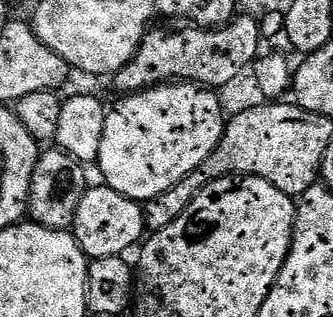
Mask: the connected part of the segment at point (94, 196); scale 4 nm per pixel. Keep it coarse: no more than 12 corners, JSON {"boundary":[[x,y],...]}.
{"boundary":[[88,186],[73,234],[88,260],[126,256],[145,211],[112,187]]}

